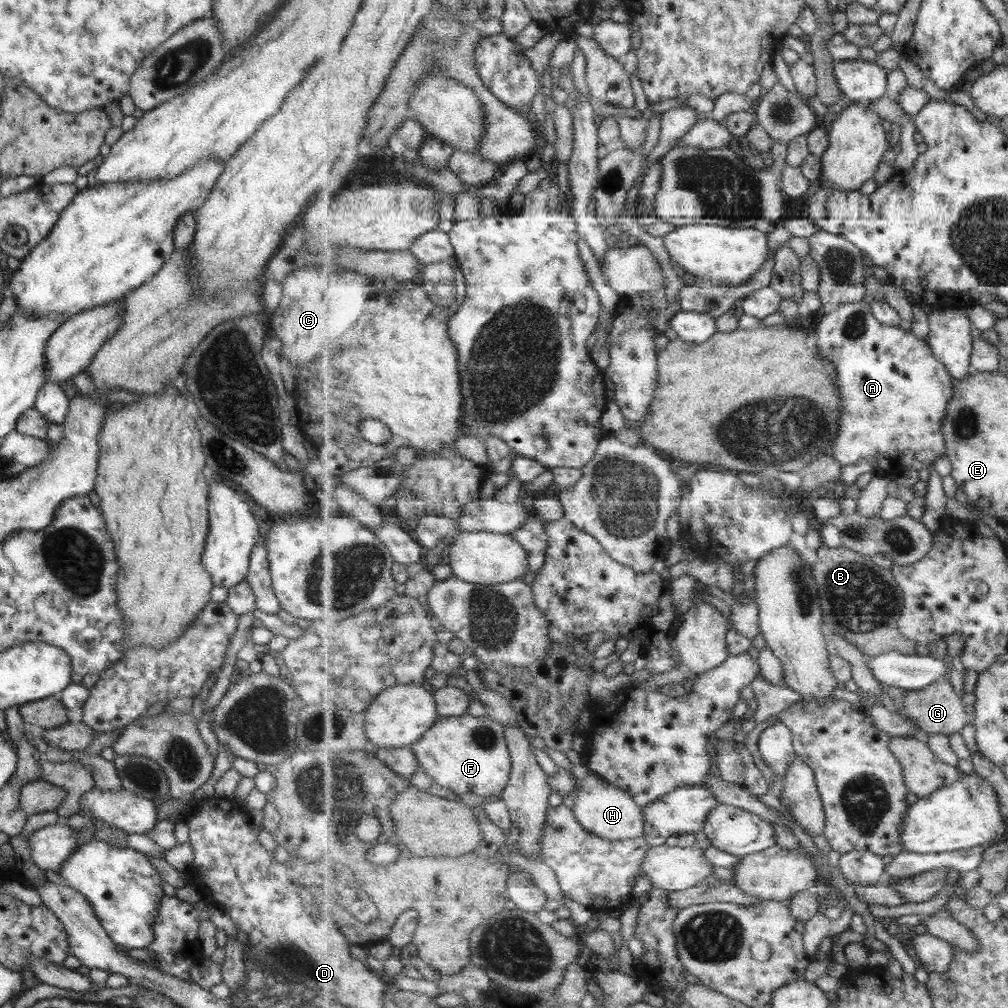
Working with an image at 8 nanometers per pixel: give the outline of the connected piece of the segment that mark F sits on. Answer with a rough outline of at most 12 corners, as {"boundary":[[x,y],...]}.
{"boundary":[[439,717],[410,745],[435,789],[503,794],[506,727]]}

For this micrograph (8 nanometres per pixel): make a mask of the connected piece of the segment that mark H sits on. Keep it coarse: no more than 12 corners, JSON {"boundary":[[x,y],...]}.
{"boundary":[[591,770],[573,812],[607,840],[645,835],[644,809]]}

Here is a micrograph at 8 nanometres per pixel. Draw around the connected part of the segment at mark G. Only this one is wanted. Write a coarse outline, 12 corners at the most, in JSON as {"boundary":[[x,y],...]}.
{"boundary":[[949,679],[901,701],[925,735],[961,732],[966,704]]}

